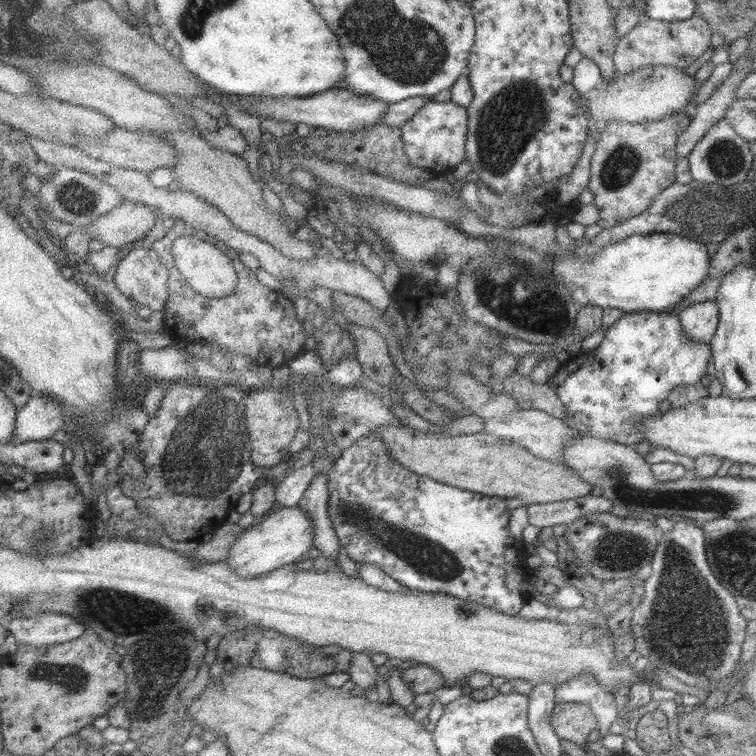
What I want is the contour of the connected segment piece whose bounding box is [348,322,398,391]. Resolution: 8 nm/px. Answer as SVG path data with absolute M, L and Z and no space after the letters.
M350 322L348 328L357 339L363 374L381 384L387 391L392 380L398 378L398 369L385 339L376 329L370 327Z

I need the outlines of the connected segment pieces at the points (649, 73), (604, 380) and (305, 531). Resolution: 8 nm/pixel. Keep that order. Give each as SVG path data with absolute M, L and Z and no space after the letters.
M582 58L573 69L572 85L581 98L582 105L587 106L586 115L590 120L604 126L611 120L621 120L629 124L659 122L672 114L684 113L684 109L695 100L693 76L687 76L682 69L672 66L644 66L630 75L618 75L610 83L602 79L600 68L590 58Z
M642 310L624 313L619 320L607 327L600 346L592 351L578 353L561 363L547 383L564 404L566 417L563 421L568 426L582 433L589 432L596 438L634 446L642 440L644 421L660 412L660 404L669 398L672 389L678 385L701 382L702 376L708 374L708 362L712 357L708 344L693 342L688 334L684 334L680 318L676 314Z
M302 506L279 507L260 524L244 531L240 539L231 547L227 564L243 578L252 579L268 575L280 568L295 566L303 561L304 554L309 554L315 547L316 522Z

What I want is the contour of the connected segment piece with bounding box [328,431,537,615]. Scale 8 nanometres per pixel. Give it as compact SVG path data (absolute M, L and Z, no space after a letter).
M374 431L369 435L360 437L358 443L352 445L343 451L341 457L337 460L333 468L328 472L330 478L330 490L332 490L332 501L330 501L330 514L334 520L334 526L338 531L339 538L343 543L349 556L358 565L371 563L388 576L394 578L399 584L406 586L412 592L422 593L442 593L448 594L461 600L476 602L481 606L495 609L501 614L518 615L524 603L531 598L528 592L521 590L520 585L527 581L536 584L534 577L524 577L518 574L518 570L527 569L528 552L523 541L514 539L510 534L510 513L512 510L508 508L507 499L496 496L488 496L470 490L462 490L458 486L450 486L448 483L438 482L436 479L428 478L428 476L416 474L415 471L408 470L403 463L396 461L388 451L386 443L380 437L378 431Z

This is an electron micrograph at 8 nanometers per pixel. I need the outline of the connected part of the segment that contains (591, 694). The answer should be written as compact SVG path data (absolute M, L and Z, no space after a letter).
M581 672L579 676L574 676L559 686L556 690L555 702L588 704L597 718L599 736L603 738L610 733L609 728L619 715L614 695L601 688L601 684L589 672Z

